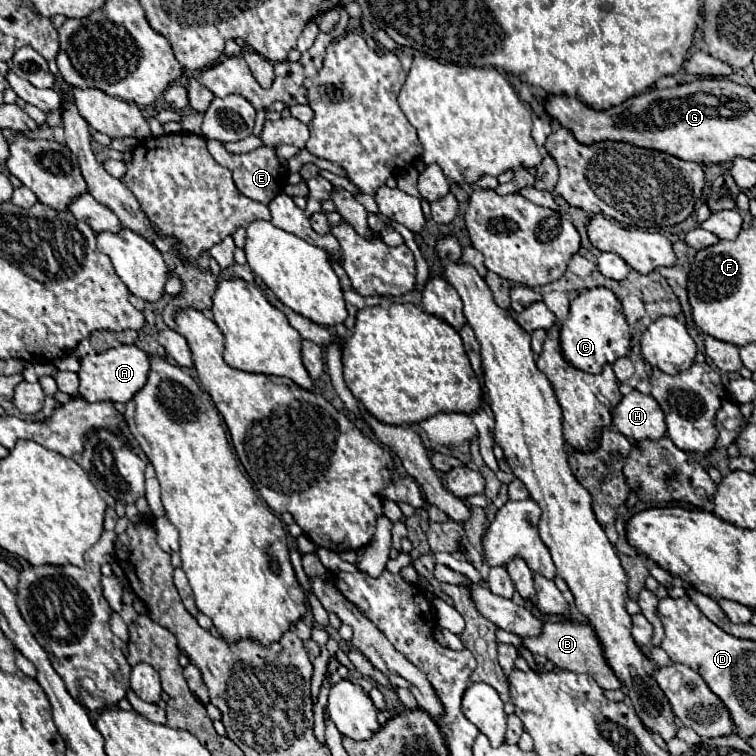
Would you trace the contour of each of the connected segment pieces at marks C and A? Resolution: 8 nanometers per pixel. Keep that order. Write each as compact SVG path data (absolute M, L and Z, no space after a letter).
M605 287L581 291L571 301L569 317L559 323L559 343L565 361L585 373L601 373L605 365L625 357L631 351L631 333L619 299Z
M121 345L115 349L107 349L99 355L87 355L81 359L81 369L79 369L79 395L89 401L113 401L113 403L127 403L135 393L145 385L147 375L151 367L151 357L149 353L141 351L135 345Z

